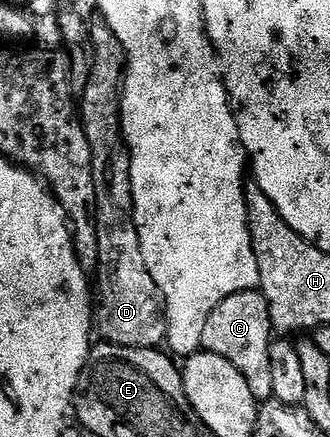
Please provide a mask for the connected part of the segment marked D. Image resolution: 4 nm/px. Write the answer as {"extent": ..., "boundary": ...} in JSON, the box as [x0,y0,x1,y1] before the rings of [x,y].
{"extent":[79,21,169,349],"boundary":[[[104,21],[94,22],[90,29],[89,43],[94,53],[95,65],[92,66],[91,77],[87,83],[87,89],[79,99],[79,114],[81,116],[81,124],[87,133],[87,145],[91,145],[91,165],[93,166],[93,176],[95,177],[95,201],[97,202],[97,232],[99,233],[99,261],[95,272],[95,283],[101,286],[101,295],[99,291],[99,306],[95,311],[95,331],[104,342],[114,343],[120,347],[130,347],[131,349],[157,349],[166,342],[169,334],[169,323],[165,319],[165,297],[161,294],[159,285],[155,285],[155,277],[151,277],[151,273],[147,269],[147,261],[143,261],[143,249],[139,245],[139,229],[135,225],[135,217],[133,216],[133,190],[131,189],[131,157],[129,151],[125,147],[125,138],[123,137],[123,129],[121,128],[121,84],[125,77],[125,69],[127,66],[127,56],[123,45],[119,41],[119,37],[115,37],[115,33],[109,28],[108,23]]]}

